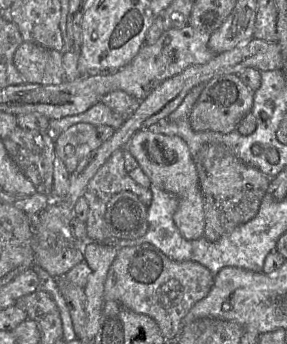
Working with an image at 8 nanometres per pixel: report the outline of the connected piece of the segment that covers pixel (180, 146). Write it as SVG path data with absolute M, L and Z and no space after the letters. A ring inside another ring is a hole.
M145 129L136 132L131 137L127 149L152 184L174 194L178 199L178 207L173 220L182 237L187 240L203 237L205 228L204 199L199 186L194 158L186 142L175 135L161 134Z

